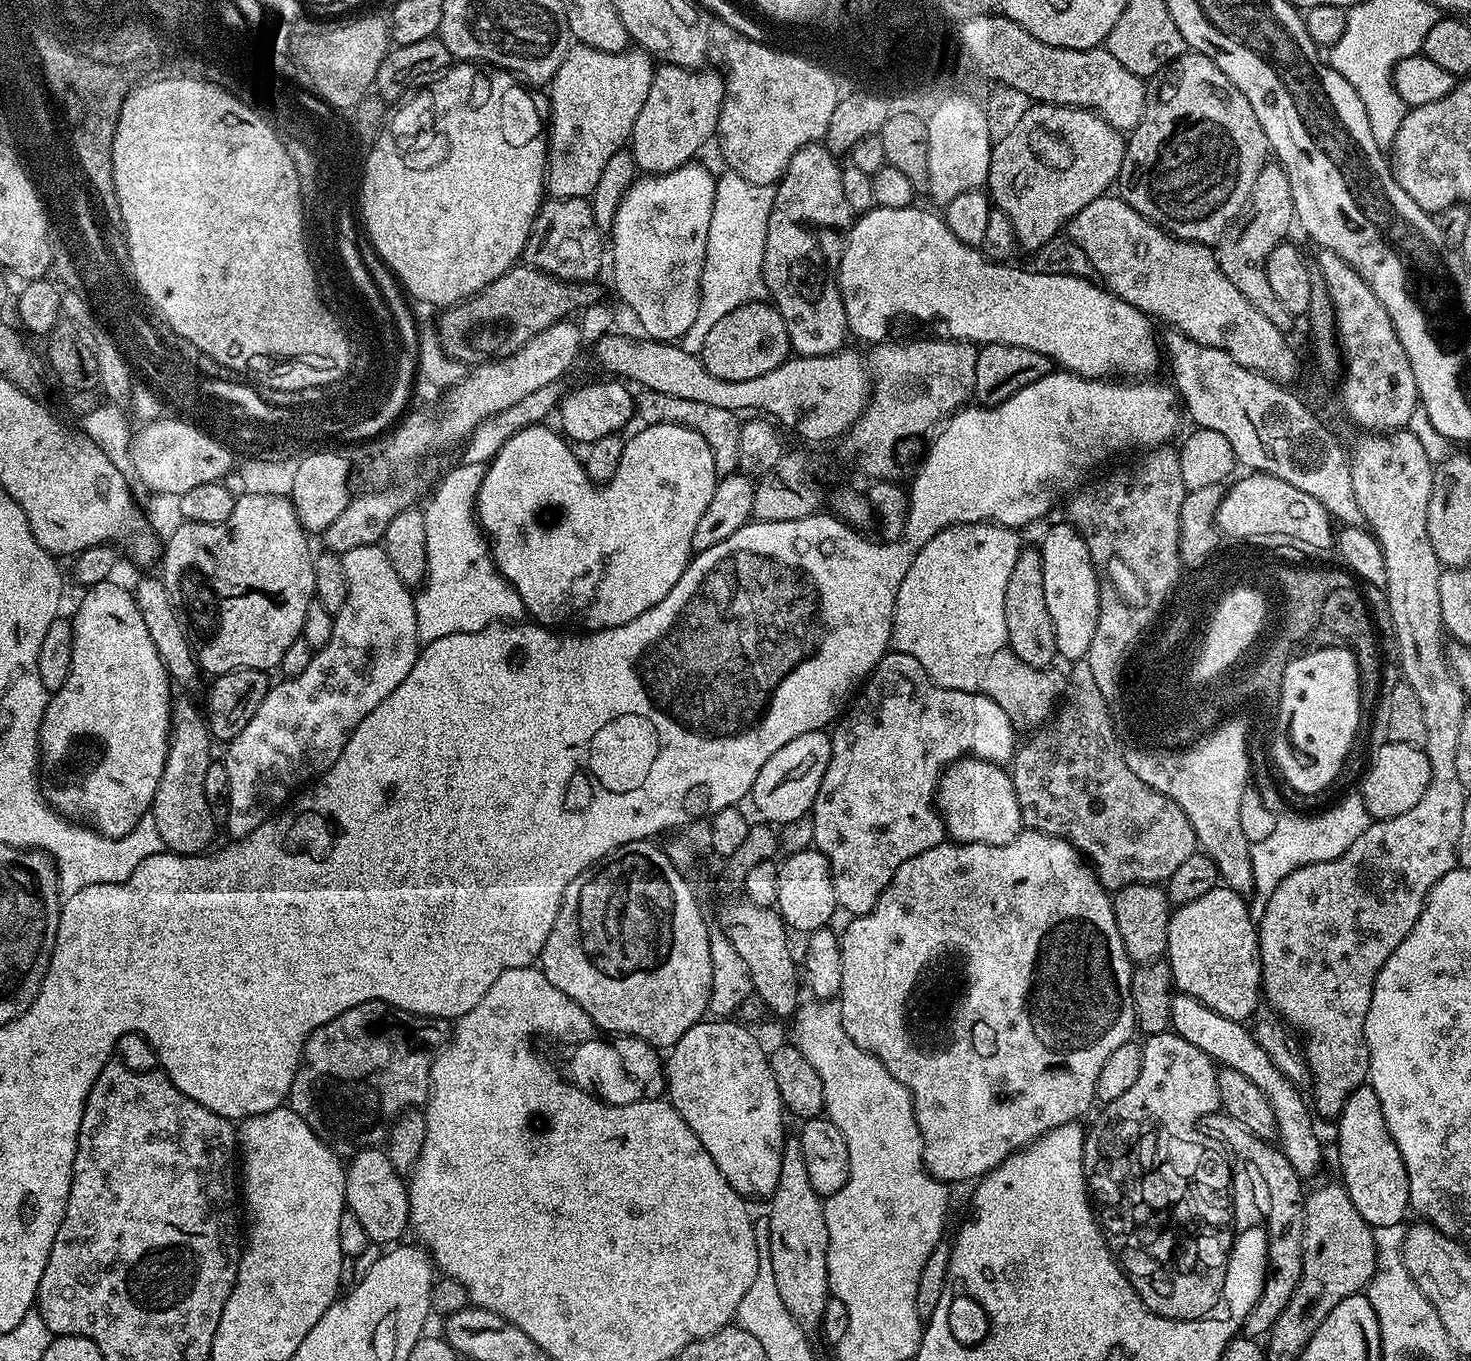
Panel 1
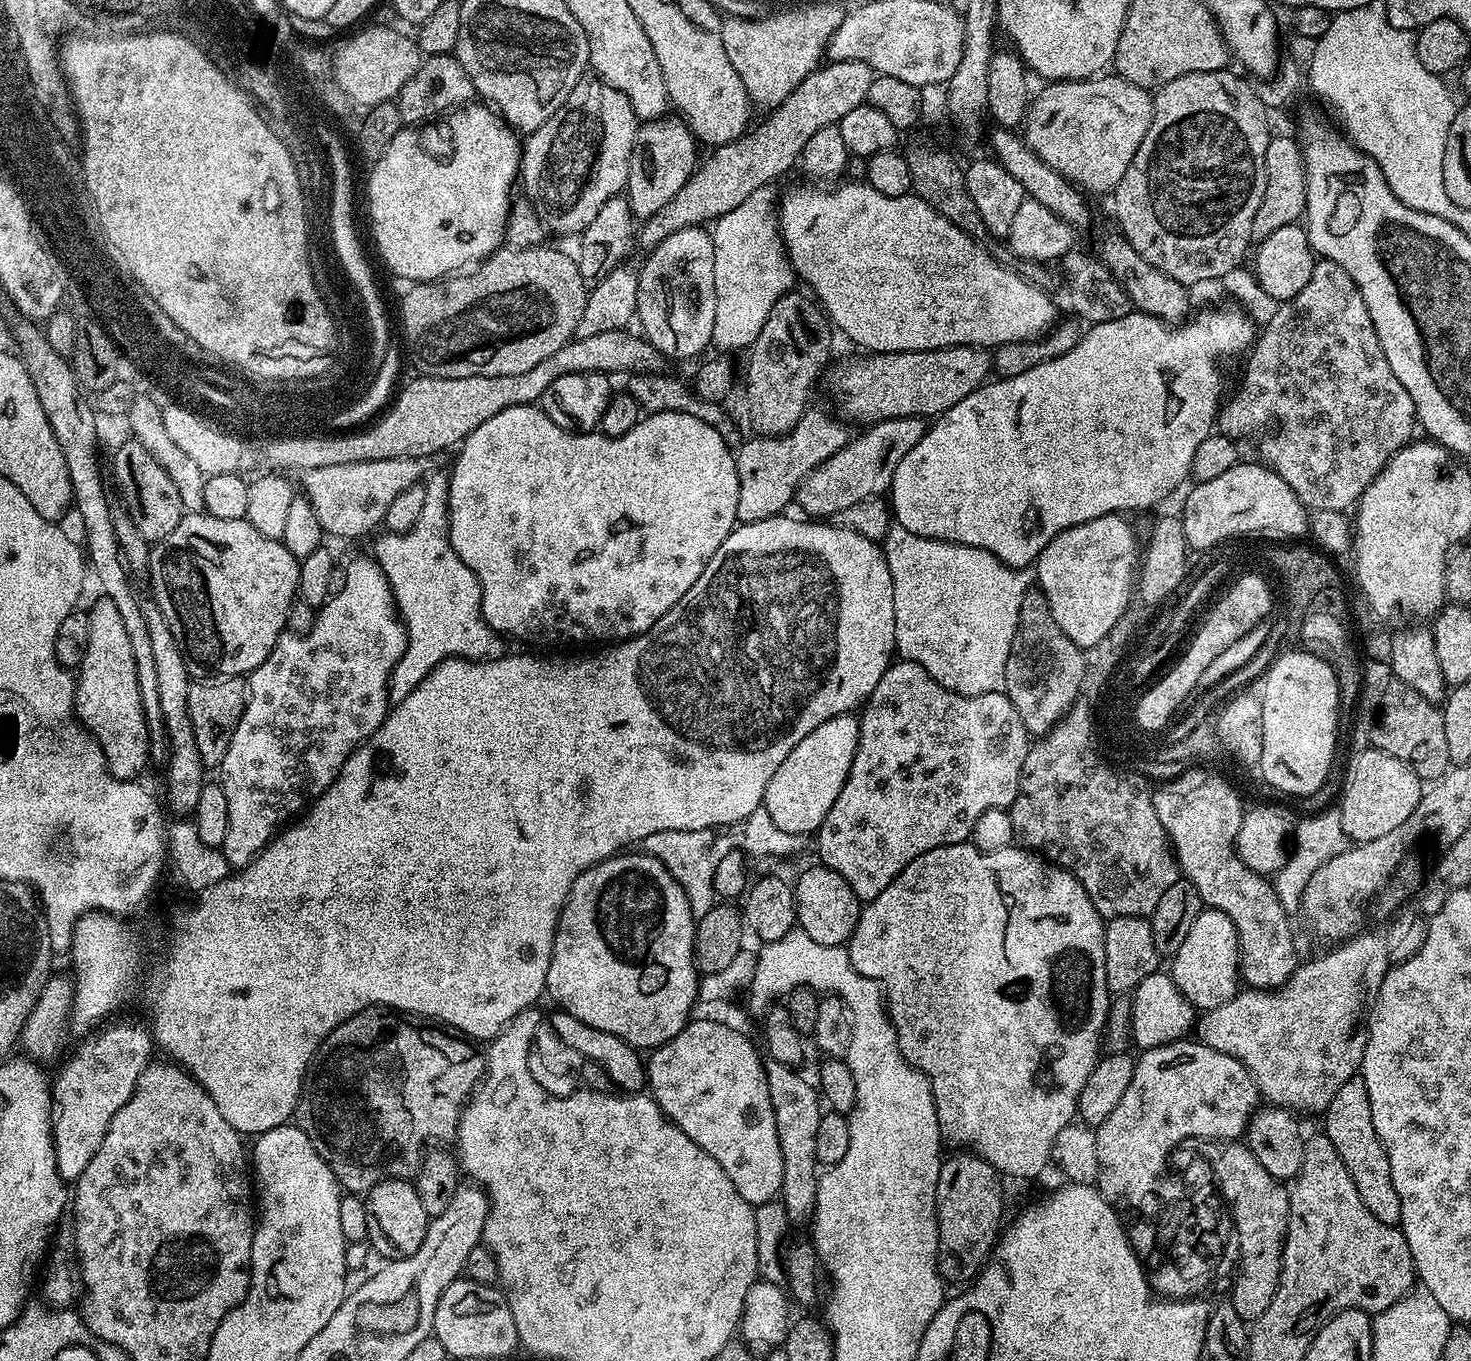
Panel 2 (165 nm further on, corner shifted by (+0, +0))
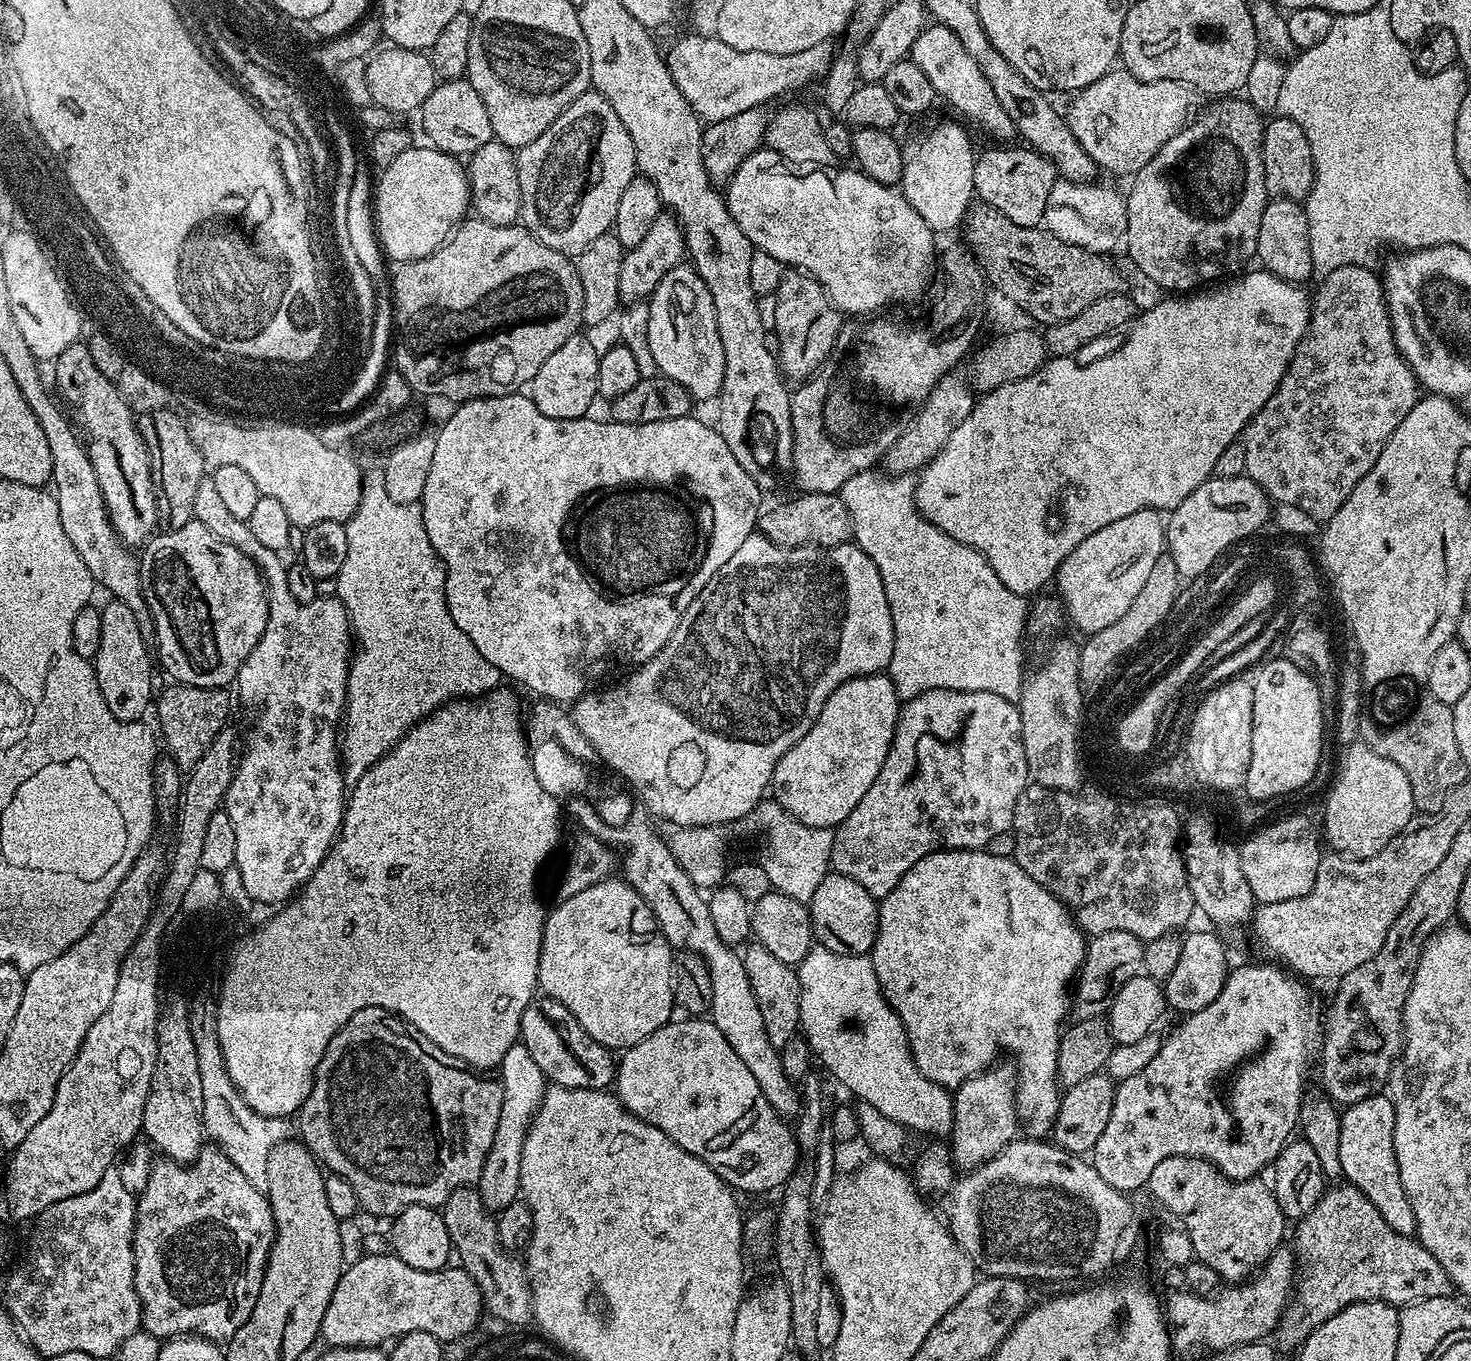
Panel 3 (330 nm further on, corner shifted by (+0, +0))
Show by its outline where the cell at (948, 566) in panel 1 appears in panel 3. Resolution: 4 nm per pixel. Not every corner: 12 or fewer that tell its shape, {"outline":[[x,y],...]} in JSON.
{"outline":[[838,495],[878,566],[901,701],[1024,684],[1029,601],[916,505]]}

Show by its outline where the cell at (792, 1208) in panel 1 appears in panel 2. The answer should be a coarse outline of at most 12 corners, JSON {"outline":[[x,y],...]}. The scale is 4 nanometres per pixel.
{"outline":[[764,1065],[789,1221],[813,1219],[822,1097],[796,1068]]}

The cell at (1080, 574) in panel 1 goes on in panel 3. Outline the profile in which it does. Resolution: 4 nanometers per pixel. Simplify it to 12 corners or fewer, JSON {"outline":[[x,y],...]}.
{"outline":[[1155,508],[1070,550],[1054,577],[1084,634],[1114,626],[1165,552]]}

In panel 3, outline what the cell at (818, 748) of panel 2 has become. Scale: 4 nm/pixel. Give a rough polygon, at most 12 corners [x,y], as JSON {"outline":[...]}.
{"outline":[[845,680],[782,754],[771,795],[839,828],[874,786],[900,695]]}

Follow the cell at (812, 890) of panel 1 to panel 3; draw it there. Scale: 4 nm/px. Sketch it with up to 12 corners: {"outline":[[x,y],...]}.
{"outline":[[854,878],[811,889],[812,935],[834,954],[868,956],[880,910]]}

